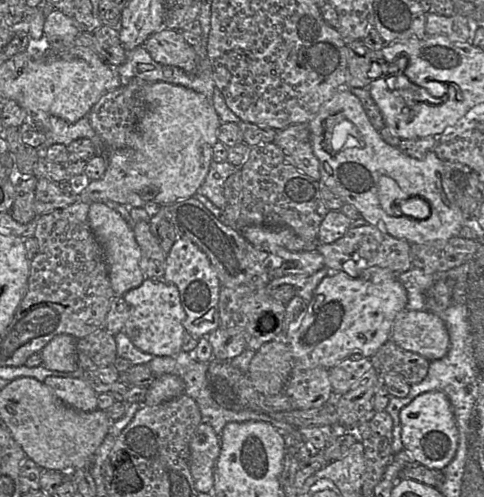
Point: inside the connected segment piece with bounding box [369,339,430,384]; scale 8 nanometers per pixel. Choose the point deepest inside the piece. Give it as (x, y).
(389, 357)

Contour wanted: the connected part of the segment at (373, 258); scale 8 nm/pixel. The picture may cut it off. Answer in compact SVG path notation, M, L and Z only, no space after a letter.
M366 224L351 227L339 239L330 244L317 244L317 251L324 257L324 265L329 269L344 271L343 265L346 261L352 260L357 263L357 276L363 269L378 266L401 274L409 270L412 266L410 260L410 243L403 239L395 238L376 226Z

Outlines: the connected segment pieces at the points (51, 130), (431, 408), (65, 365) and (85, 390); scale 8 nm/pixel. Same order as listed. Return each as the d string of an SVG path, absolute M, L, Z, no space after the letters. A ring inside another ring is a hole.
M36 112L31 114L29 119L45 133L46 140L42 150L54 143L60 143L67 147L74 140L80 138L93 139L93 137L98 136L92 128L88 116L84 116L75 123L69 123L44 112Z
M428 391L416 396L399 413L401 441L416 462L430 469L442 470L454 458L458 447L458 428L452 405L445 393Z
M68 334L52 338L41 350L42 364L48 370L72 372L78 368L76 356L77 340Z
M46 377L43 383L66 405L84 412L98 409L97 393L84 380L71 377Z

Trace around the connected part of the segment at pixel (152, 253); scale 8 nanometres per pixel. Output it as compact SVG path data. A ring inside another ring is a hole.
M138 221L132 228L141 252L139 261L141 271L146 278L163 279L167 253L151 232L149 223Z

